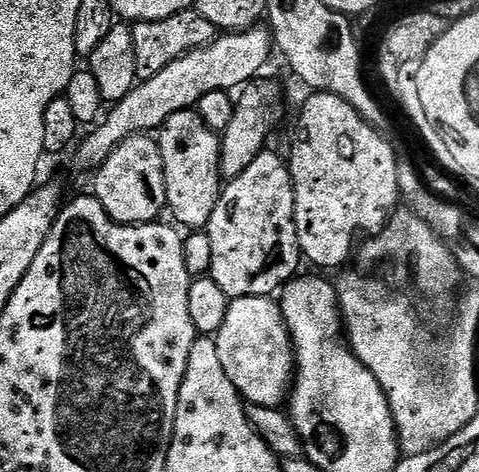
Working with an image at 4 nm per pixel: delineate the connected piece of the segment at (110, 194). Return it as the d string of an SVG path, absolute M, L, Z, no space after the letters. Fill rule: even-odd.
M150 134L129 136L108 154L108 158L96 169L92 195L104 206L108 215L121 224L153 224L166 208L166 183L164 182L164 166L162 155L158 149L157 139Z

